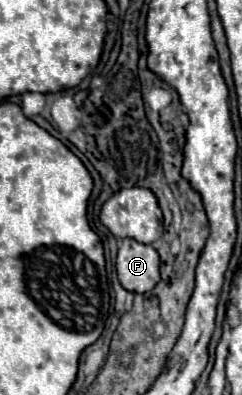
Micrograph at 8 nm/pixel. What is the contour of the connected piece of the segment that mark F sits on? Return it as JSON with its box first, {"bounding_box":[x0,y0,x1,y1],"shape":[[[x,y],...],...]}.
{"bounding_box":[117,238,159,294],"shape":[[[125,238],[117,252],[117,278],[133,294],[143,294],[159,282],[159,254],[153,246]]]}

